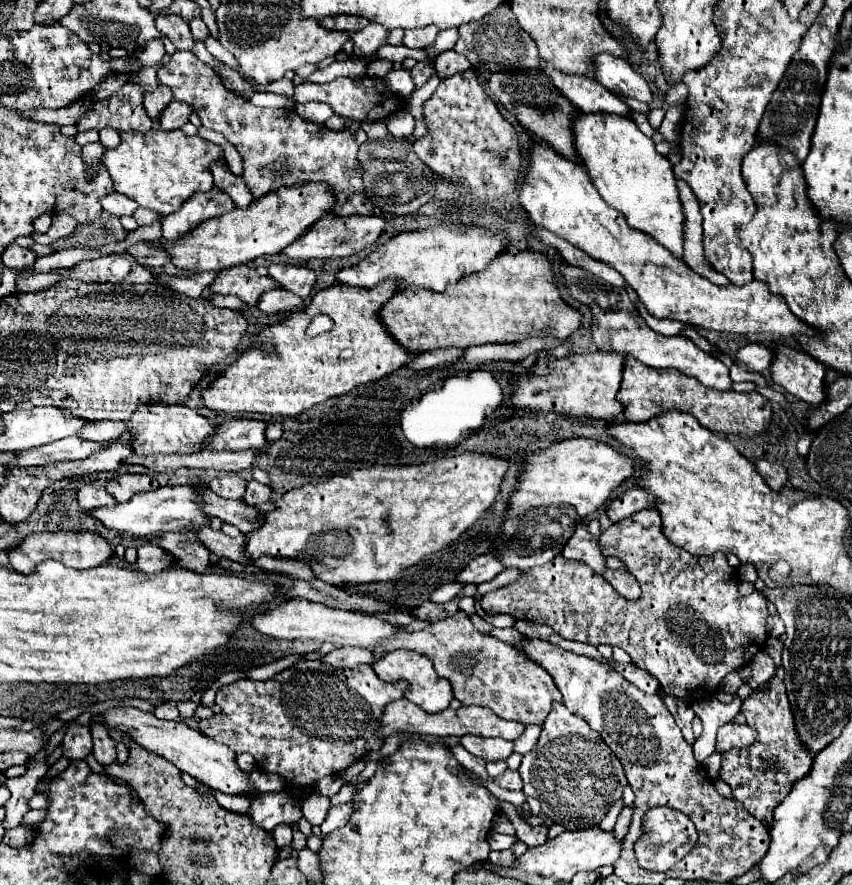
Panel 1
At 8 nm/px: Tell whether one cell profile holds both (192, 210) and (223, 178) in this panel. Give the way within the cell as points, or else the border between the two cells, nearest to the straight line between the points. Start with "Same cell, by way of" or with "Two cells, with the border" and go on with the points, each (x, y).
Two cells, with the border (215, 187), (219, 188), (222, 192), (224, 192), (224, 194), (227, 194), (234, 201), (235, 207)

